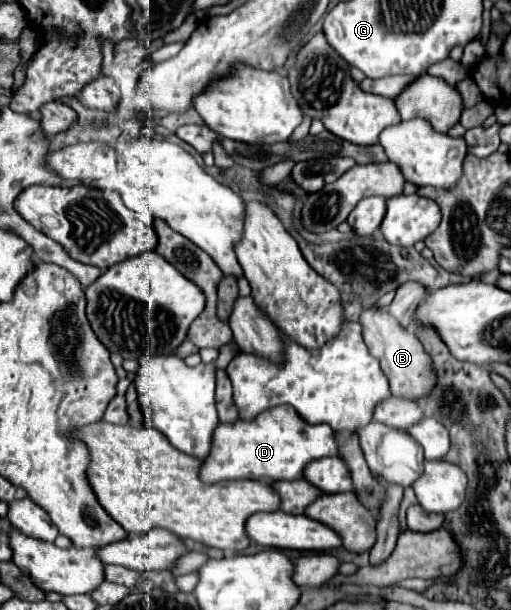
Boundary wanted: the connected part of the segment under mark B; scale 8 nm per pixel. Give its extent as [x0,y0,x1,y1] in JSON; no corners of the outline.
[360,306,436,402]

